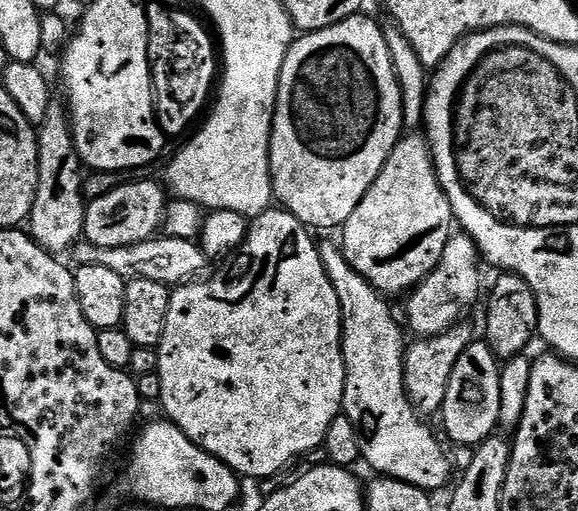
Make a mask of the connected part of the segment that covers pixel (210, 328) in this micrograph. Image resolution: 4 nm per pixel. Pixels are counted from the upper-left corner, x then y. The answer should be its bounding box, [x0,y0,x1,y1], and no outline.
[157,207,345,477]

